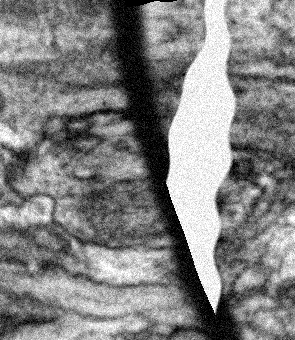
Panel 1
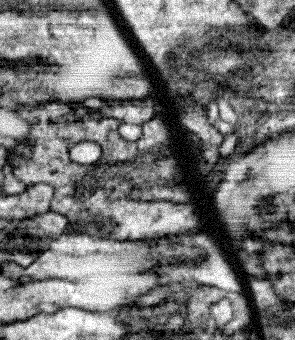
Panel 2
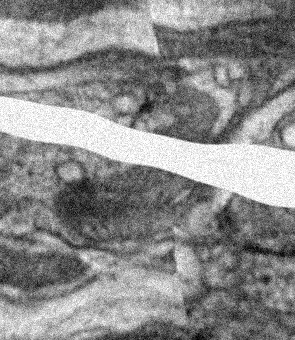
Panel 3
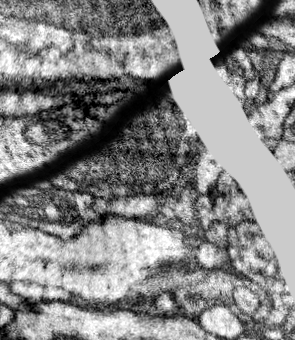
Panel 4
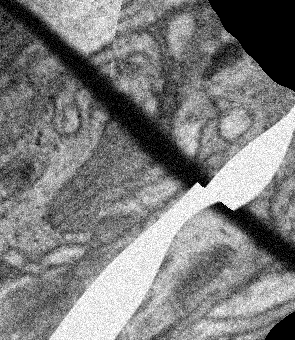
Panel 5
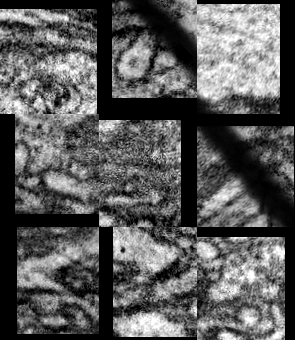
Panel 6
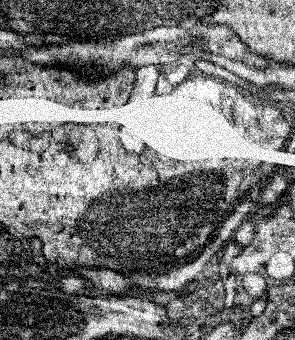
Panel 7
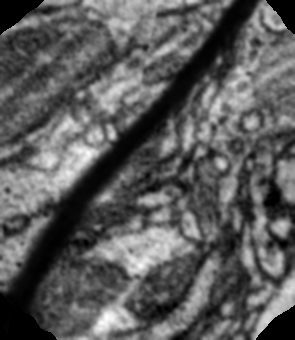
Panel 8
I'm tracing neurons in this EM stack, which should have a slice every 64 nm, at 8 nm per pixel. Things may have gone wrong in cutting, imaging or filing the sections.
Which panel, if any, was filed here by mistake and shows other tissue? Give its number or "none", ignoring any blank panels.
none

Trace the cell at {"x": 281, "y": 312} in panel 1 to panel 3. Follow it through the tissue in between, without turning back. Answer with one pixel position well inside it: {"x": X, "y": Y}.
{"x": 224, "y": 272}

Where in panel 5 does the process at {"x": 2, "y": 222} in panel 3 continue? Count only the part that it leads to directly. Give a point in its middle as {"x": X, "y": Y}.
{"x": 59, "y": 256}

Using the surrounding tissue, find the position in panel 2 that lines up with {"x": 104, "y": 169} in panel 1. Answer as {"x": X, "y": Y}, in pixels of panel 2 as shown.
{"x": 103, "y": 153}

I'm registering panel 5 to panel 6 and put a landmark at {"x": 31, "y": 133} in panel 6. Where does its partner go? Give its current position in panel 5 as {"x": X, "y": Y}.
{"x": 12, "y": 237}

